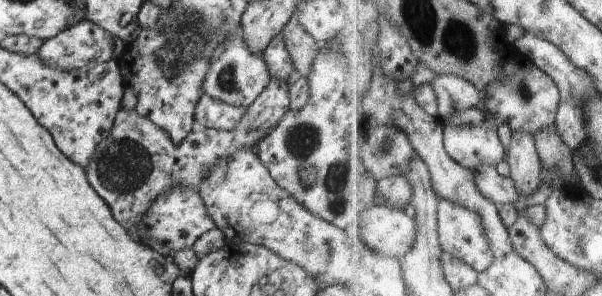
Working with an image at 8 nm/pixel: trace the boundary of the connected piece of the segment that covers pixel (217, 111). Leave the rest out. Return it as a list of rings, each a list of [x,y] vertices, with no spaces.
[[[208,94],[202,95],[195,107],[195,119],[206,128],[230,131],[241,127],[242,117],[246,115],[245,107],[236,107]]]

